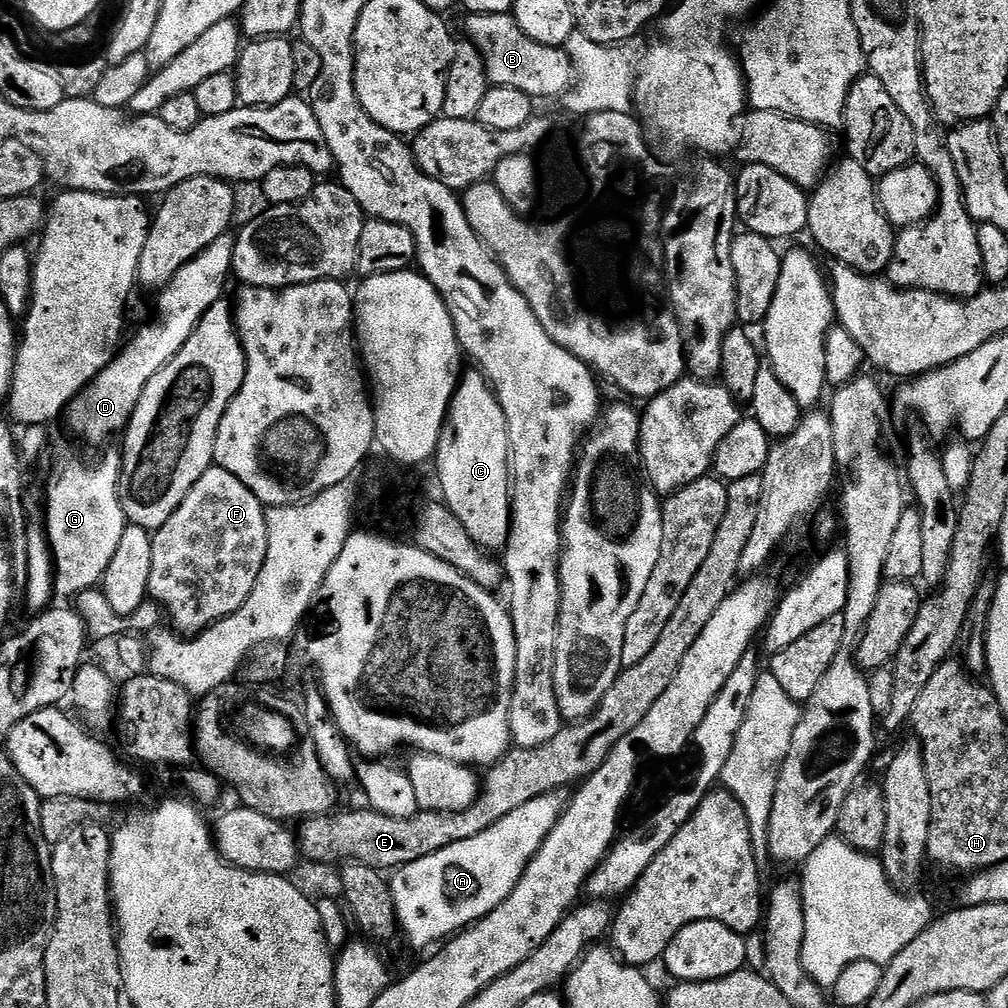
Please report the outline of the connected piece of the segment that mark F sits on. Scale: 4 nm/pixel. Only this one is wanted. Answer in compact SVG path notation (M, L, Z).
M213 466L206 470L206 474L202 474L202 478L198 478L198 482L192 487L190 494L186 494L182 506L178 506L178 510L174 510L174 514L170 514L168 521L160 528L155 529L152 545L154 546L154 566L150 570L149 597L164 608L167 619L169 621L173 620L171 623L174 625L175 631L181 634L205 632L211 624L216 624L222 618L234 614L234 610L241 608L246 602L246 598L250 598L250 594L254 594L268 553L268 514L266 506L238 477L227 472L225 468Z

